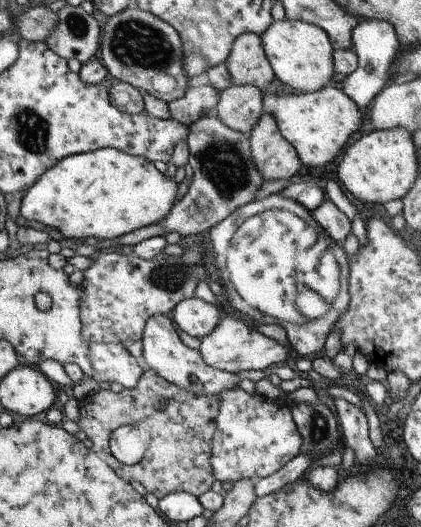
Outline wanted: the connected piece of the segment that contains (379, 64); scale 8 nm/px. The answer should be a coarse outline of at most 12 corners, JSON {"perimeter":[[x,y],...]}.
{"perimeter":[[362,20],[358,68],[339,78],[362,118],[388,84],[400,42],[394,26]]}

